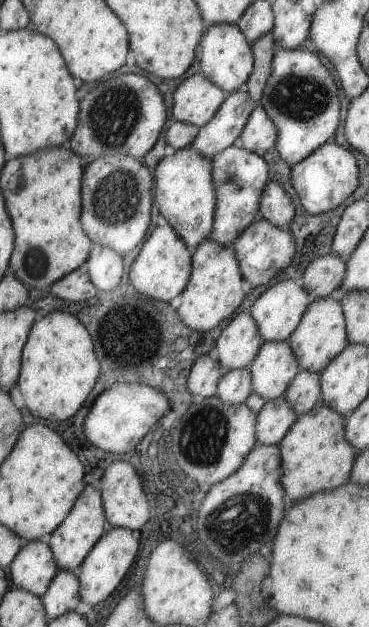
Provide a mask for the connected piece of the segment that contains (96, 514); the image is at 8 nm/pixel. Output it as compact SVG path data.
M84 485L79 495L75 498L69 513L63 521L49 534L49 544L53 559L58 570L65 570L75 573L80 567L84 557L96 544L96 541L105 535L109 527L102 508L100 489L92 485Z

